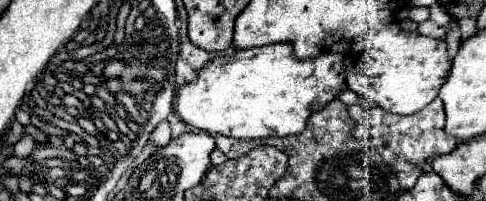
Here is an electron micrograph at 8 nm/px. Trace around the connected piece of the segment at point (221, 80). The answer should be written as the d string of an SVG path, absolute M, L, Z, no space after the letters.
M276 43L266 47L238 49L230 57L216 57L206 63L192 83L184 83L176 91L174 111L190 127L206 131L210 135L224 135L234 139L262 139L262 137L286 137L304 131L310 113L322 109L326 103L338 97L346 89L346 81L338 79L344 75L342 55L322 53L314 59L296 59L292 45Z

